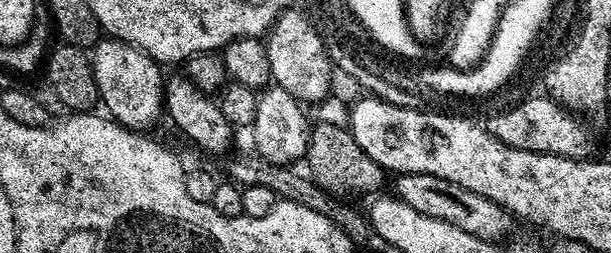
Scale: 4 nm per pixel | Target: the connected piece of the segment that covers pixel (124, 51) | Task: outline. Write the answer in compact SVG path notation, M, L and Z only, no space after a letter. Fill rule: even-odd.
M112 38L98 39L91 49L95 86L104 111L125 128L145 130L163 112L163 71L158 61L140 52L134 44L124 44Z

